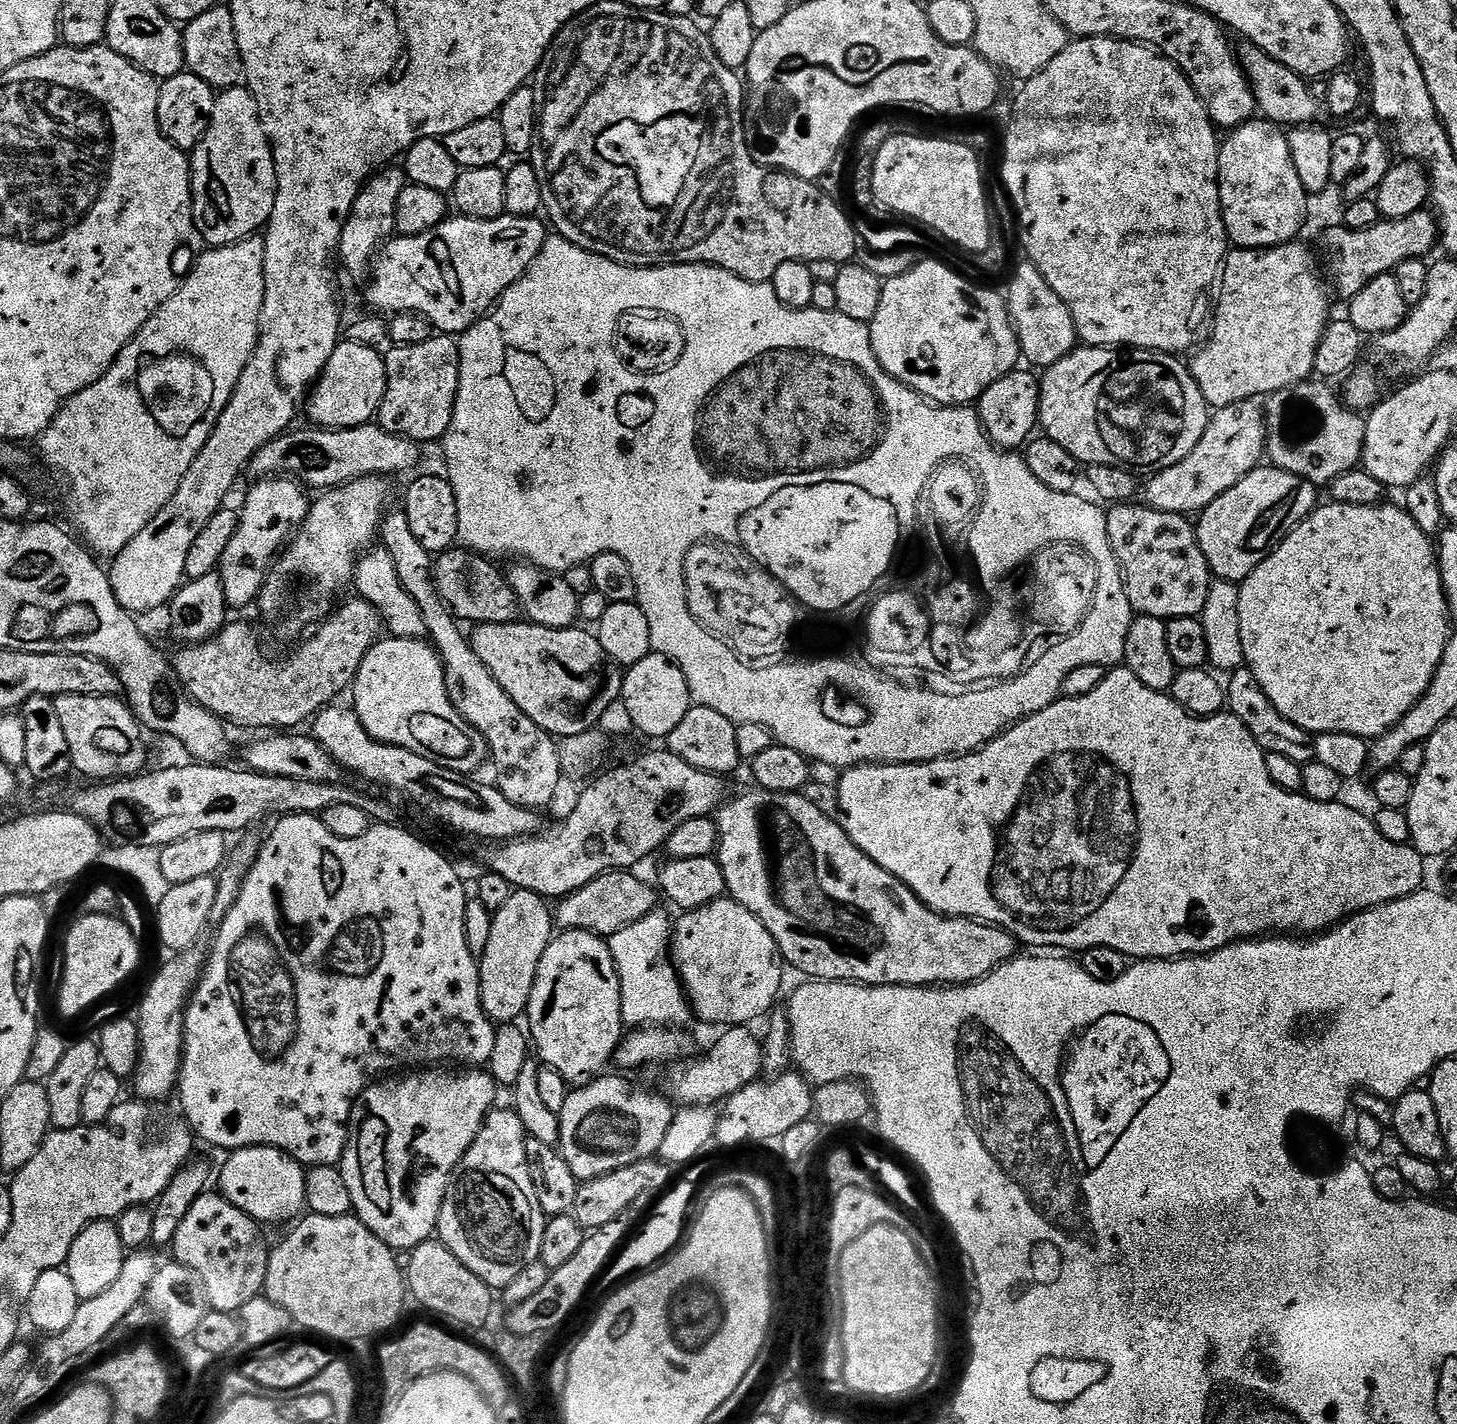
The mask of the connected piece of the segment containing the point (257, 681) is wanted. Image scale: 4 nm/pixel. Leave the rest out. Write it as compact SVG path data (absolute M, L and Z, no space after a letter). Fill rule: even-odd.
M353 598L343 604L344 601L315 629L317 632L313 640L301 639L301 644L285 660L260 652L260 640L250 625L225 623L216 635L200 644L189 643L182 647L184 649L177 654L176 660L174 656L177 681L182 685L187 699L201 704L229 725L237 724L240 728L268 728L264 730L299 729L296 728L299 724L307 725L317 712L322 712L333 702L339 701L336 699L351 689L366 654L381 639L380 615L378 610L374 610L374 606L370 606L370 602Z

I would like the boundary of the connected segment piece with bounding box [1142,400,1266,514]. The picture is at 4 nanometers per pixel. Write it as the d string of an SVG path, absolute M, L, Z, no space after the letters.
M1244 400L1241 404L1215 409L1208 417L1202 438L1198 438L1198 446L1182 462L1174 462L1174 466L1147 477L1148 485L1142 488L1143 503L1163 512L1199 514L1214 498L1226 494L1230 486L1261 467L1265 456L1264 414L1259 403Z

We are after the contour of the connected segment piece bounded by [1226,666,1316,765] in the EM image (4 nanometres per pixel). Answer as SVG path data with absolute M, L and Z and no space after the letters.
M1247 666L1239 668L1237 672L1233 672L1227 677L1226 708L1231 715L1238 718L1238 722L1242 722L1242 726L1246 726L1246 730L1250 730L1250 734L1254 734L1254 742L1258 742L1258 746L1266 754L1283 754L1285 758L1290 758L1294 762L1302 765L1315 760L1316 746L1313 737L1306 730L1294 726L1294 722L1282 718L1282 714L1278 714L1278 710L1274 710L1274 702L1270 702L1270 698L1266 698L1262 686L1258 686L1254 674Z

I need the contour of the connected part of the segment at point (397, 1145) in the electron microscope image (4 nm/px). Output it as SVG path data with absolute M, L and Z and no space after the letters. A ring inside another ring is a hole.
M412 1070L407 1074L396 1074L391 1078L380 1078L377 1084L369 1083L360 1097L356 1099L356 1104L352 1108L352 1121L348 1123L348 1145L344 1147L344 1156L340 1159L339 1169L342 1178L346 1178L346 1187L350 1189L350 1202L352 1212L357 1220L362 1221L374 1233L383 1244L387 1244L393 1250L411 1250L417 1248L423 1240L433 1239L440 1222L440 1211L442 1210L442 1198L446 1194L446 1186L450 1174L458 1166L458 1162L466 1154L474 1142L474 1138L480 1132L480 1127L484 1125L484 1119L489 1112L493 1111L496 1100L498 1085L487 1071L484 1070L452 1070L456 1072L440 1072L444 1070Z

